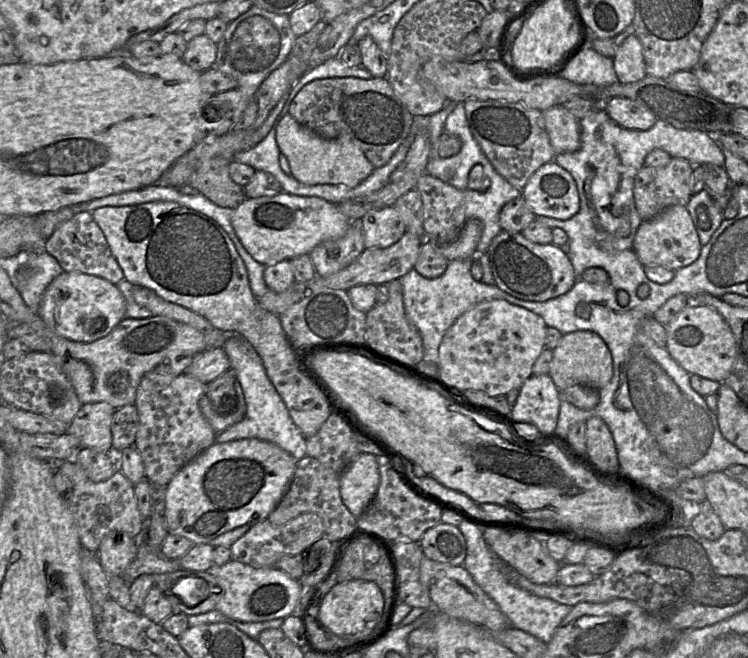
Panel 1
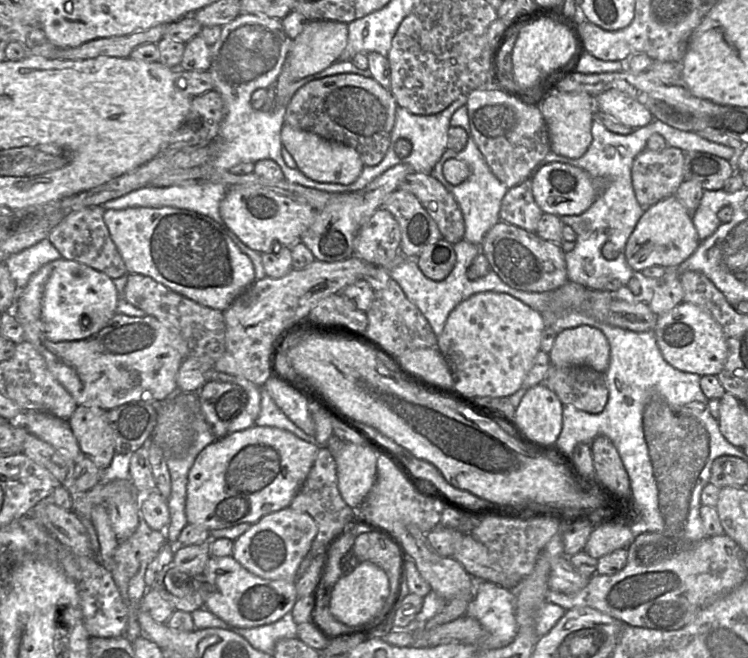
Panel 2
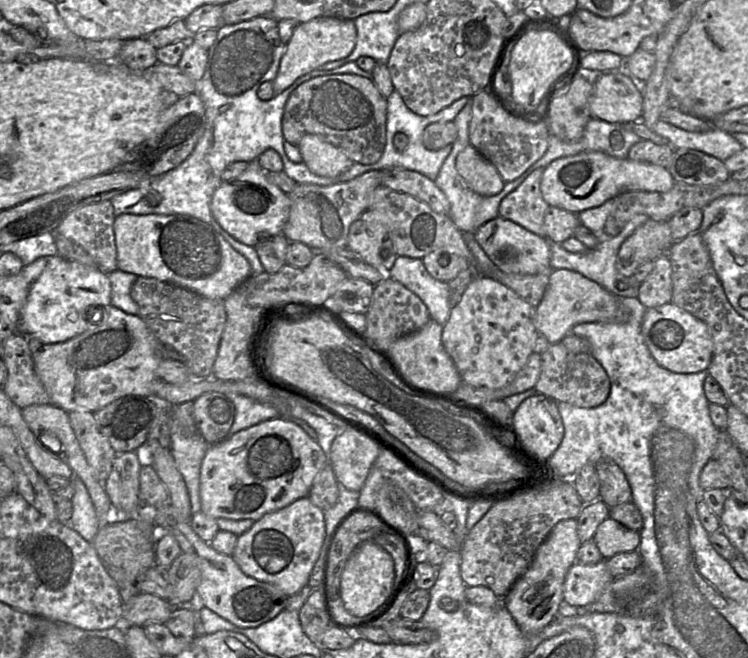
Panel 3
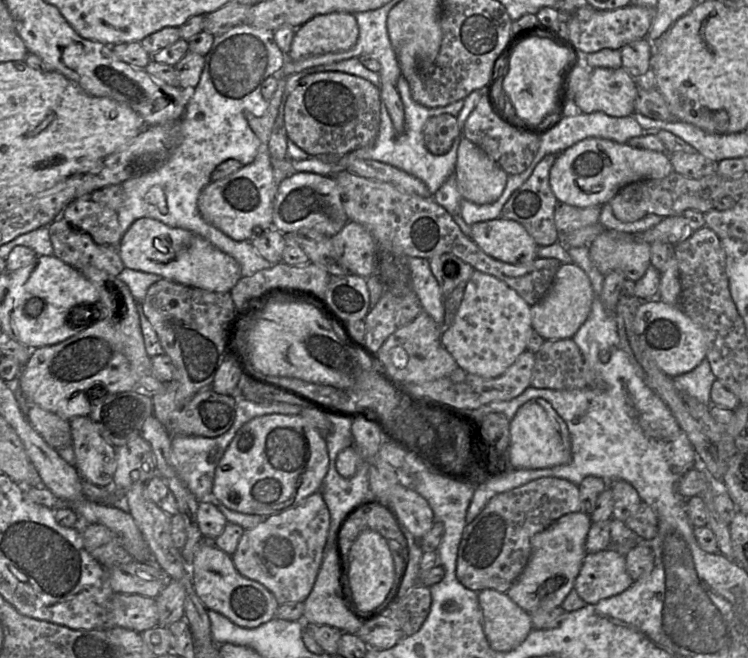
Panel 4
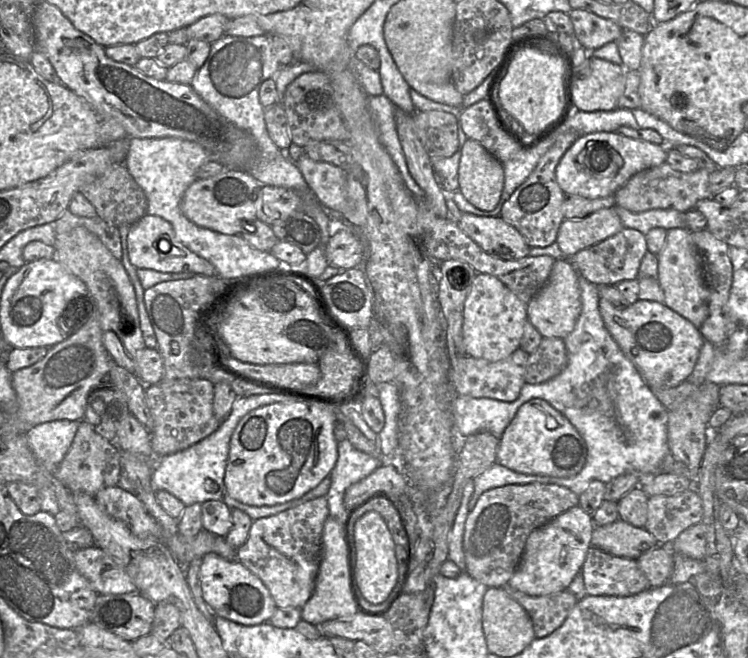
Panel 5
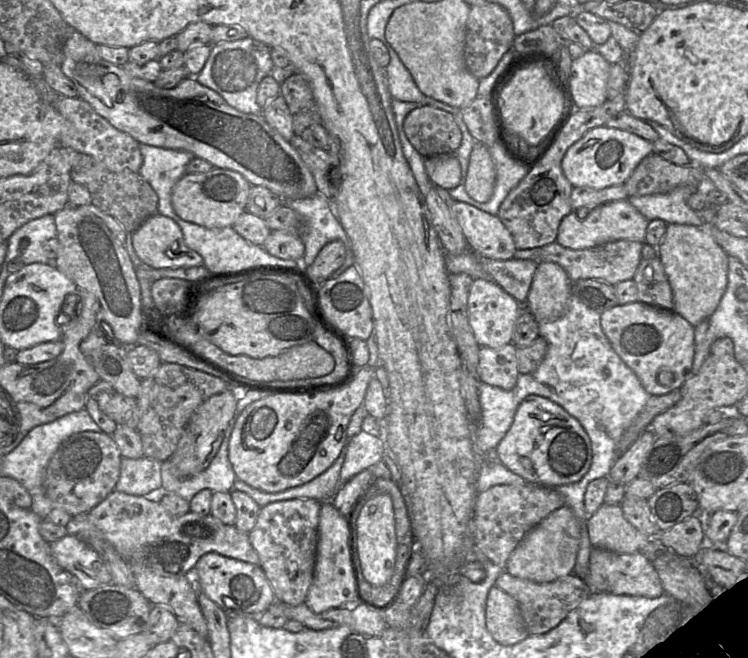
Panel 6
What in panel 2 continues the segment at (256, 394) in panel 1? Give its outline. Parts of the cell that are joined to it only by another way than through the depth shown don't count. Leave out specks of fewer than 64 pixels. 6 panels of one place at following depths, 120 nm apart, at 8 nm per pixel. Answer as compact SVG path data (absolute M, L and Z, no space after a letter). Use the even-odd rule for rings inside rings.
M260 387L261 410L255 421L256 426L269 426L289 431L298 438L312 444L315 443L314 436L306 434L298 428L288 417L278 408L271 396L264 387Z

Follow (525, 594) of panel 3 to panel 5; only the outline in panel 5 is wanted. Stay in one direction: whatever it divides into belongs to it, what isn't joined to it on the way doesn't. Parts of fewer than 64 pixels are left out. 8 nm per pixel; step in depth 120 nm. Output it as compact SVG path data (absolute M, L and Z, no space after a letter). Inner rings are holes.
M577 505L535 529L526 540L524 553L509 586L530 596L546 596L568 589L582 569L594 527L592 516Z

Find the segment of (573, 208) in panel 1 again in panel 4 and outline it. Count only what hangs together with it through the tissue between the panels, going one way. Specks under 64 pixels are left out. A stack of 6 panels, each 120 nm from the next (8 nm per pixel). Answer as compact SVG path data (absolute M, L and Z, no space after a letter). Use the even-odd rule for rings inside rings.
M586 138L557 155L549 172L549 184L558 202L585 208L607 204L632 182L662 179L673 171L668 153L633 148L601 138Z

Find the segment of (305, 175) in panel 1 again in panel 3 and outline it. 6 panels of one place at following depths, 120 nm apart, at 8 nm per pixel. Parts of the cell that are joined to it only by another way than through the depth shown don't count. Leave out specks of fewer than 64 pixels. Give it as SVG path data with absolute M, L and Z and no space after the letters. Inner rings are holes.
M305 134L297 147L302 162L317 176L336 177L354 163L339 148L314 134Z

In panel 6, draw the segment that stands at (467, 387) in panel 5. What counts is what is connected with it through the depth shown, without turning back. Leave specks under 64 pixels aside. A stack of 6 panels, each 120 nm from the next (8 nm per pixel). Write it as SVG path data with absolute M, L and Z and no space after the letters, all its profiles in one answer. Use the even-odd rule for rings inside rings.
M513 343L499 348L481 346L479 350L478 377L480 382L511 390L516 385L519 370Z

